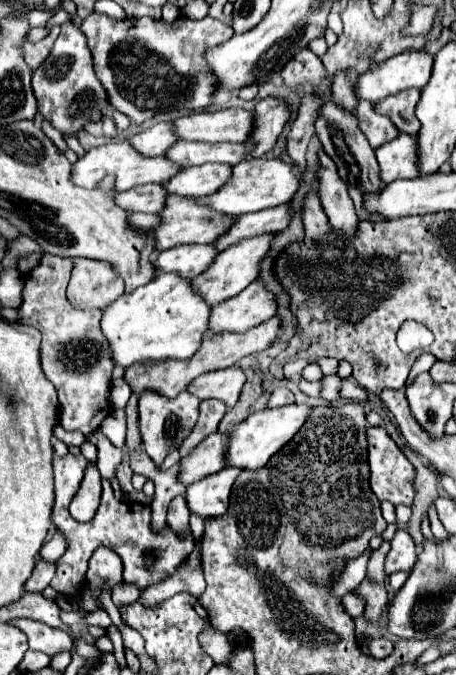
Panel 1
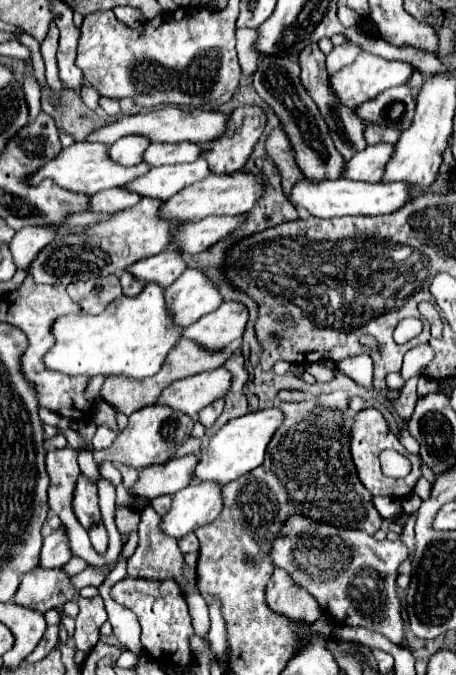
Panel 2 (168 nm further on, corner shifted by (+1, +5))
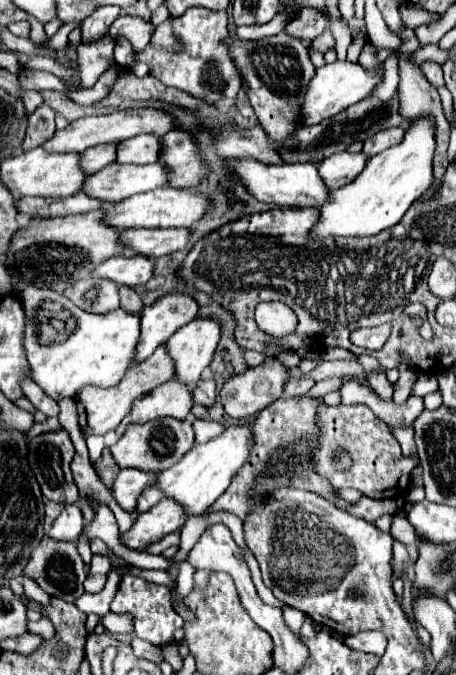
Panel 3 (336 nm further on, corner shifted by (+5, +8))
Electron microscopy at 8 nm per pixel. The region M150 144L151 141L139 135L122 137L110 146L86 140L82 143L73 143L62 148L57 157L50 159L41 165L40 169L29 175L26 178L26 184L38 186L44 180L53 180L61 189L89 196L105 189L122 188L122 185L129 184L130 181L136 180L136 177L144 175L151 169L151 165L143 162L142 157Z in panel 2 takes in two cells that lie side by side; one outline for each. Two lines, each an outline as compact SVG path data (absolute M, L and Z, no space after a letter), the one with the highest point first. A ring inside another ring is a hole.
M129 135L108 146L107 154L114 163L125 167L133 167L143 163L142 154L146 152L150 144L151 141L148 141L146 137Z
M82 141L82 143L73 143L58 152L57 157L50 159L47 163L40 166L40 169L34 171L26 178L26 184L38 186L44 180L53 180L61 189L71 191L71 193L83 193L83 195L93 195L93 193L102 192L105 189L122 188L122 185L129 184L136 180L136 177L149 172L151 165L145 162L125 167L114 163L107 154L108 146L103 143Z

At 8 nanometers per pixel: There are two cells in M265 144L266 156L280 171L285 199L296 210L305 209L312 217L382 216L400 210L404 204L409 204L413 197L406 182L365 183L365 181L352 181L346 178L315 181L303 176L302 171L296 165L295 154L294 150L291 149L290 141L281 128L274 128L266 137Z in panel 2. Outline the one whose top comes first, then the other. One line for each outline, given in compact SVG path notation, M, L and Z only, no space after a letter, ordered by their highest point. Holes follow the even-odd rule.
M274 128L266 137L265 153L271 159L276 169L280 171L282 187L285 196L289 196L297 181L303 180L303 173L296 165L294 150L290 141L281 128Z
M303 176L303 180L297 181L296 184L294 184L289 196L285 196L285 199L287 199L287 202L292 204L296 210L305 209L312 217L331 218L336 216L382 216L395 213L395 211L404 207L404 204L409 204L412 197L412 191L406 182L391 182L390 184L382 182L365 183L365 181L352 181L346 178L315 181Z

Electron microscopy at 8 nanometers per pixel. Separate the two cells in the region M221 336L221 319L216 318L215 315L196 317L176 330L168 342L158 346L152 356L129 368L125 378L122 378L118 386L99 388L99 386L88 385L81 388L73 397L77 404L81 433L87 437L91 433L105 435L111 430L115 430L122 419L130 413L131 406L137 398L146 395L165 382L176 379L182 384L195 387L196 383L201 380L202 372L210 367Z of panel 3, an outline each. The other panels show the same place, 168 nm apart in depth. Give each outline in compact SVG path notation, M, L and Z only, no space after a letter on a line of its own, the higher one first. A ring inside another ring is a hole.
M215 315L196 317L179 330L176 330L175 334L170 336L168 342L165 342L167 352L170 353L172 360L175 362L175 379L182 384L195 387L196 383L201 380L202 372L210 367L221 336L221 319L216 318Z
M164 343L158 346L154 354L146 358L145 361L129 368L125 378L122 378L118 386L99 388L99 386L88 385L81 388L73 397L75 404L77 404L78 423L80 430L82 430L81 433L84 437L87 437L91 433L105 435L111 430L115 430L122 422L122 419L130 413L131 406L137 398L146 395L146 393L165 384L165 382L175 379L175 376L175 362L172 360L170 353L167 352L166 343Z

